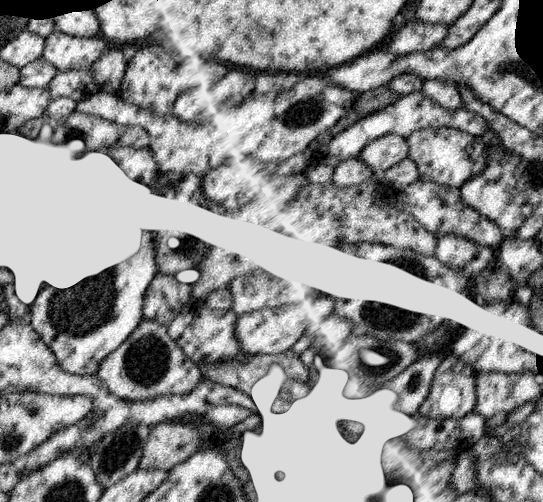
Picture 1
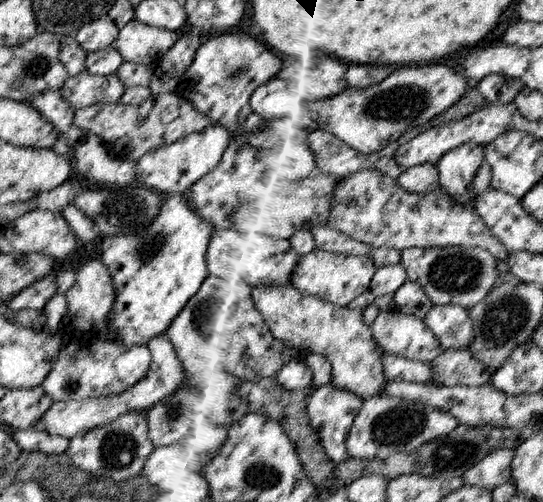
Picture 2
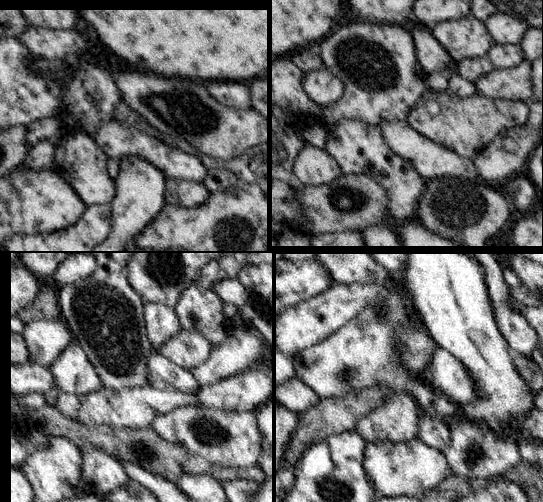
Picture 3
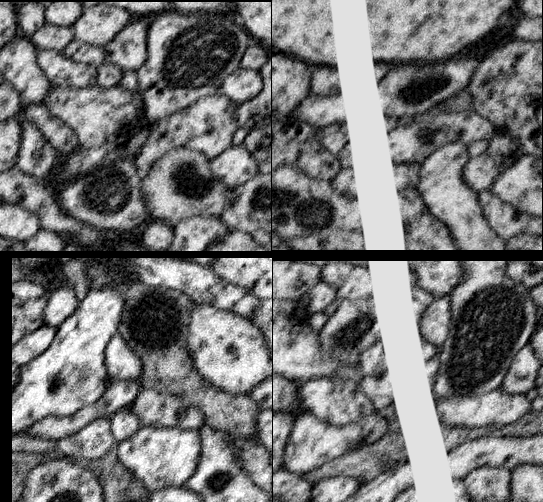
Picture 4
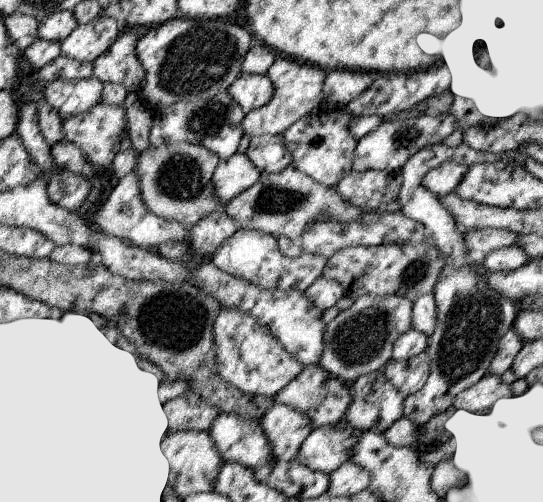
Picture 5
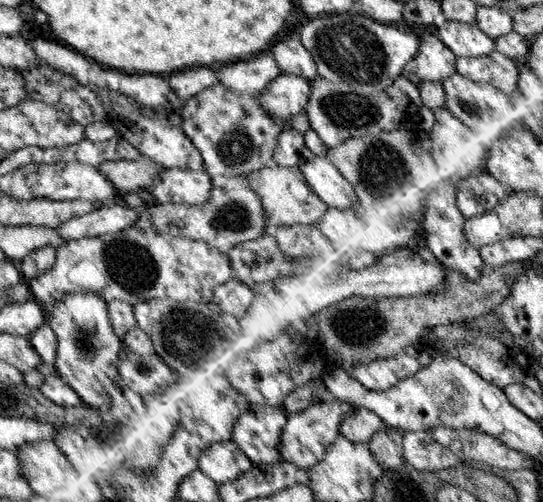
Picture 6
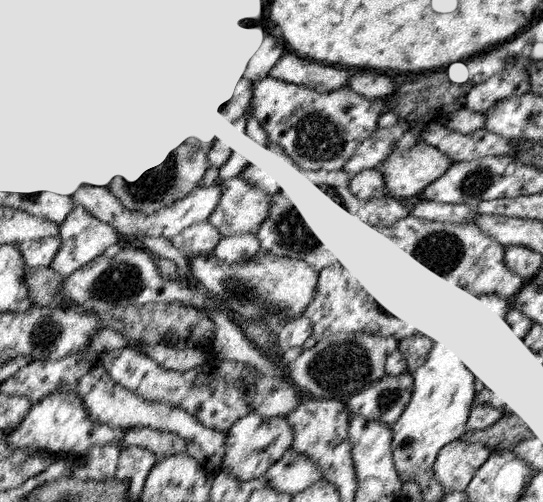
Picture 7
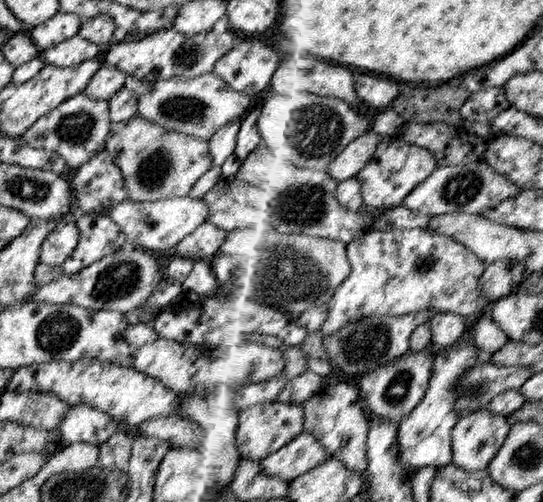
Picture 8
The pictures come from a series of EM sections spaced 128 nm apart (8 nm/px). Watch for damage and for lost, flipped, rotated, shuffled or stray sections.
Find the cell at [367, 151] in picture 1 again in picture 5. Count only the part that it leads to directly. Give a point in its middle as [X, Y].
[471, 317]

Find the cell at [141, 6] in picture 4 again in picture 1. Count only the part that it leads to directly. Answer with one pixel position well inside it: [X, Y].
[77, 20]

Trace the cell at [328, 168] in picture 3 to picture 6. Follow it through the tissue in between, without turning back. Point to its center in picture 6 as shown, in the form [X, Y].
[332, 188]

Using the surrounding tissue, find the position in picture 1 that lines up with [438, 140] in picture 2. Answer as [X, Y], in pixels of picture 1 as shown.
[355, 142]

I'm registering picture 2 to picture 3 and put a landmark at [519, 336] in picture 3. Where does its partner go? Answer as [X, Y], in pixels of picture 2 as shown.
[77, 333]

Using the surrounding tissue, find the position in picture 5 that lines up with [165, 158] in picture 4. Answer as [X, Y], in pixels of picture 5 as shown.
[172, 166]

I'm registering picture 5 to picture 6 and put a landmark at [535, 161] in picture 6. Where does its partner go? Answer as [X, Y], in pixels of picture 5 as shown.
[0, 156]

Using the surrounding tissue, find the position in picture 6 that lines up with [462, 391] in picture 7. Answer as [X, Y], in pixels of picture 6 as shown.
[70, 369]

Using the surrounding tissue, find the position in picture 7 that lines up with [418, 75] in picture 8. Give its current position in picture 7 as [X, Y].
[429, 68]

